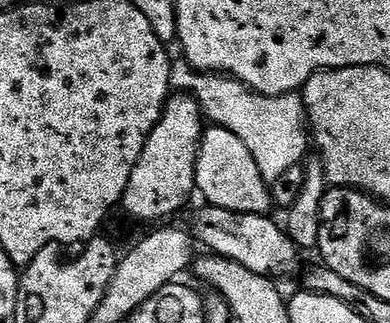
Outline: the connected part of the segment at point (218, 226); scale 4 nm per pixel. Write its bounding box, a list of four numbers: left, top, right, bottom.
[189,204,301,278]

